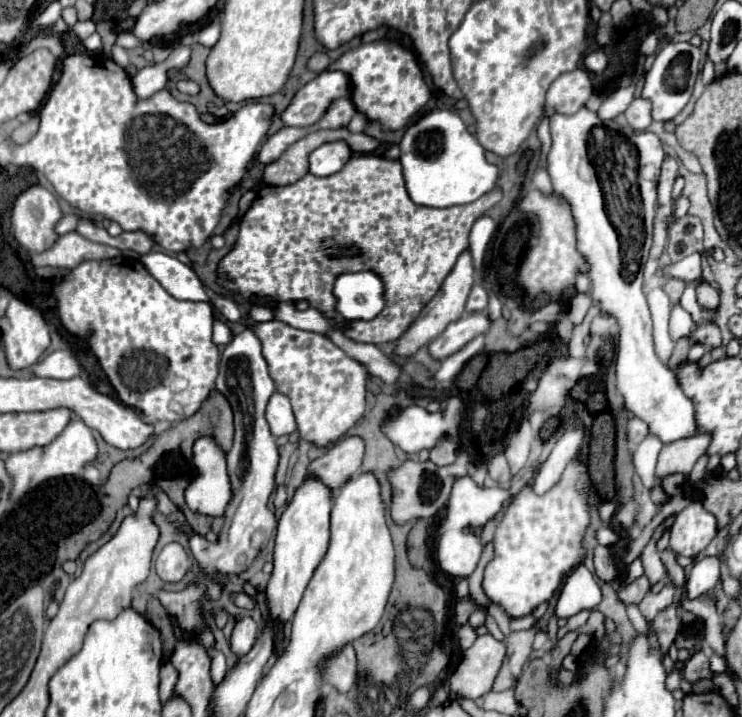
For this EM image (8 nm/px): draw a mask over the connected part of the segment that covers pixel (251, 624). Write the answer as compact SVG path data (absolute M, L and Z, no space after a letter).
M243 617L235 623L235 629L233 629L233 635L231 635L231 651L237 655L237 657L243 657L251 651L251 647L255 645L255 639L257 639L257 623L251 619L251 617Z

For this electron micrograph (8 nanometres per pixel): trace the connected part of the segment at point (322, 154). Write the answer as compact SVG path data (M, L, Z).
M345 141L325 143L309 155L309 173L317 177L333 175L341 171L349 159L351 159L351 149Z

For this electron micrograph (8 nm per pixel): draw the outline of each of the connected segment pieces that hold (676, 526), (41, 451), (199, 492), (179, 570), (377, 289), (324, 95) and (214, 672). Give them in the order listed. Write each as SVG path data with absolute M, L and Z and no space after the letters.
M691 501L675 517L669 547L679 555L693 557L710 544L717 531L719 527L715 515L711 515L711 511L707 511L701 501Z
M73 417L69 421L69 425L55 437L53 443L49 443L47 447L33 447L33 449L27 449L27 451L19 451L19 453L13 453L5 465L7 465L7 471L11 473L13 477L13 495L15 497L23 497L27 491L35 489L37 485L41 485L43 481L51 479L51 477L63 477L63 475L77 475L87 463L95 461L99 453L99 447L97 447L97 441L95 441L95 435L93 435L93 429L87 427L83 423L83 419L79 417Z
M201 437L193 447L193 463L197 475L185 491L189 509L211 517L221 517L231 499L225 453L217 447L215 439Z
M169 543L159 553L155 567L157 575L163 581L181 581L183 575L189 571L191 561L187 557L187 551L179 543Z
M373 271L345 273L335 281L337 311L345 319L373 319L383 309L383 283Z
M323 71L303 85L281 113L281 121L291 127L313 125L337 97L349 95L349 77L341 71Z
M211 649L209 651L211 655L211 677L213 677L213 683L219 685L227 673L227 665L225 665L225 657L223 653L219 653L217 649Z

